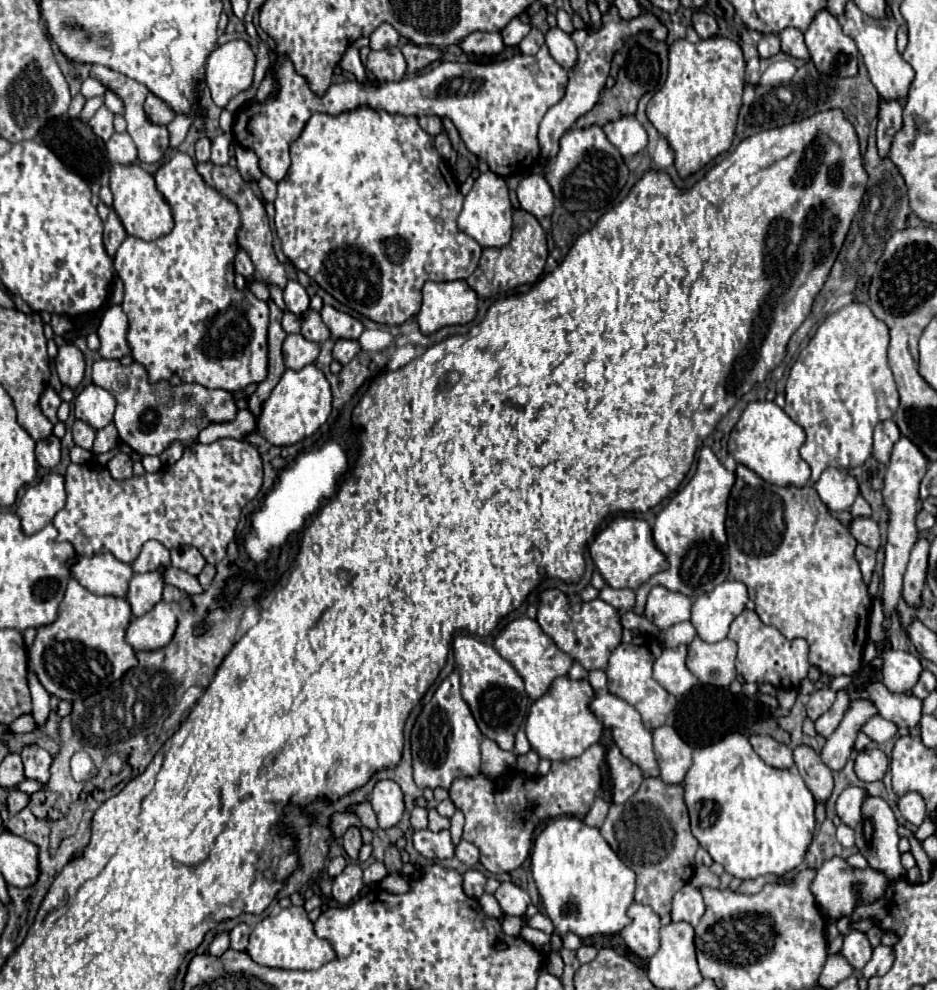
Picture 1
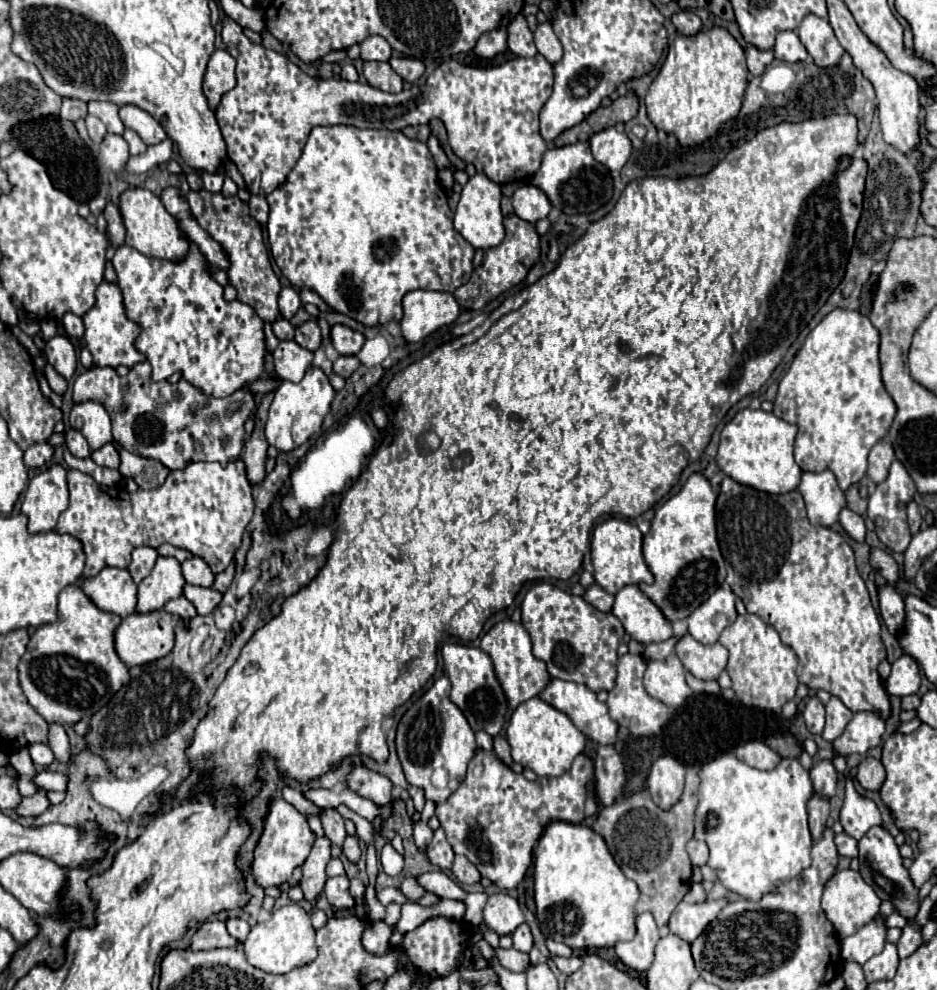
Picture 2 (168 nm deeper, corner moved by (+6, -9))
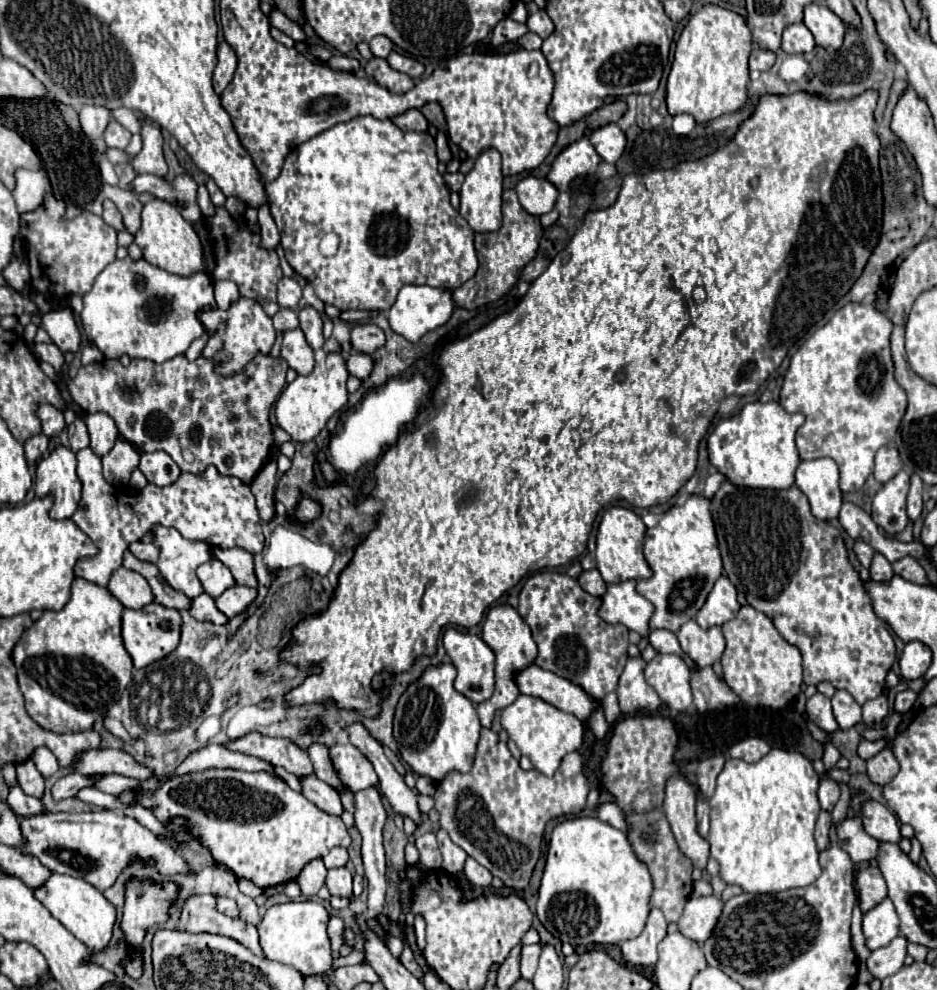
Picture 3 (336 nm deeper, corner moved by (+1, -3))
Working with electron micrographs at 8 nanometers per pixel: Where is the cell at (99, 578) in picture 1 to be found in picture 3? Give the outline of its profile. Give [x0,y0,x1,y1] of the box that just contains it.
[107,568,153,608]

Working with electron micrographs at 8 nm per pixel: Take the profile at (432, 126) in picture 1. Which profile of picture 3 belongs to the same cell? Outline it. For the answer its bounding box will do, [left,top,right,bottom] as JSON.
[393,110,429,132]

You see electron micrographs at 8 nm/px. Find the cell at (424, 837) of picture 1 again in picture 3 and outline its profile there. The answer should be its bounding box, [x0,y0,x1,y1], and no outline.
[437,828,465,874]

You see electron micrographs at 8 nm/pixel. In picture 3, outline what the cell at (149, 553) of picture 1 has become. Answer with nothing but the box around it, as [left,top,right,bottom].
[129,542,159,564]

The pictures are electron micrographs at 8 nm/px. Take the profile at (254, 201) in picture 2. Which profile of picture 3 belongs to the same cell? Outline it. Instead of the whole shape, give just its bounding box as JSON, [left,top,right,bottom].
[259,206,279,248]

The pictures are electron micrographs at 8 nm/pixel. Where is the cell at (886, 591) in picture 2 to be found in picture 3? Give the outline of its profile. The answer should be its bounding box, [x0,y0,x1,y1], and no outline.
[869,552,893,582]

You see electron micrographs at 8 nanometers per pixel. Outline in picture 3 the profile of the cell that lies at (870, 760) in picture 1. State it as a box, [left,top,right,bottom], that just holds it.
[867,748,899,786]

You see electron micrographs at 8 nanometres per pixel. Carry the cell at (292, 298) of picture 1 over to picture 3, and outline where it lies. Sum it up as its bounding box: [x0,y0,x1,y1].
[277,278,301,308]

